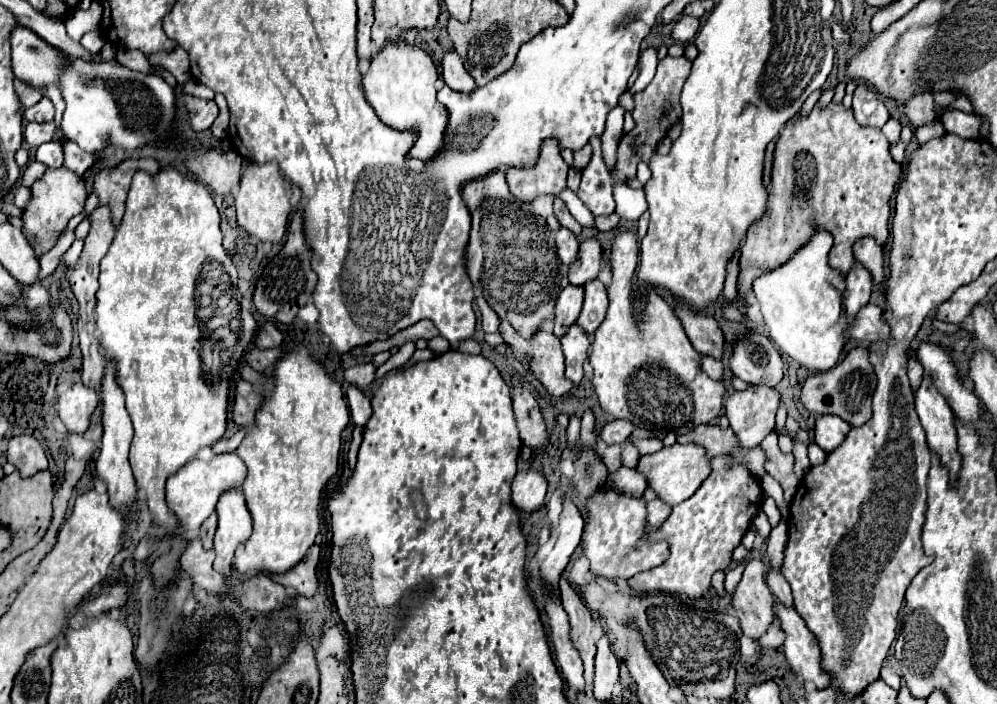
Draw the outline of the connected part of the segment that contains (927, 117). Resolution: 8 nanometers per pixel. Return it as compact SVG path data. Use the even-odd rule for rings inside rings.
M936 92L936 94L916 94L916 98L910 98L902 110L904 114L908 116L908 120L912 124L918 126L924 126L924 124L930 124L932 120L938 120L936 116L936 110L940 106L948 106L948 102L952 102L956 96L952 92Z

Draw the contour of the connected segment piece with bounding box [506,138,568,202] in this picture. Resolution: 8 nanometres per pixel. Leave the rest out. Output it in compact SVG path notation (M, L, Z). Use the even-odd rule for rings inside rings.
M548 138L542 144L542 154L534 168L508 168L506 180L510 192L522 200L532 202L540 194L558 196L566 188L568 166L560 156L560 144L556 138Z

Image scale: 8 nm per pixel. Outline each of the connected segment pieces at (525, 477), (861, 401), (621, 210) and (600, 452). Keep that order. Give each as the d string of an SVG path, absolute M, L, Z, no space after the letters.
M540 468L518 470L512 480L512 504L522 512L534 512L542 506L546 496L546 478Z
M856 346L848 350L848 354L832 370L810 374L802 384L800 402L808 412L834 414L852 426L862 426L864 422L868 422L868 418L872 418L874 388L876 388L876 376L868 360L868 350Z
M616 182L614 200L616 200L616 214L620 214L620 218L624 220L638 220L648 208L644 190L632 190L620 182Z
M597 435L596 442L594 442L594 452L596 456L600 456L600 460L604 462L604 466L610 472L616 472L622 466L620 454L622 454L622 446L606 446L606 442L600 442L600 436Z

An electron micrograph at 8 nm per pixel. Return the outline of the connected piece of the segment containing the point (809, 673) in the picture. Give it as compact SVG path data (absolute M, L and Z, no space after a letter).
M774 600L774 614L780 620L780 628L784 630L784 654L790 668L800 674L804 680L816 684L816 688L830 686L830 676L820 668L820 648L814 634L808 630L806 622L800 614Z

